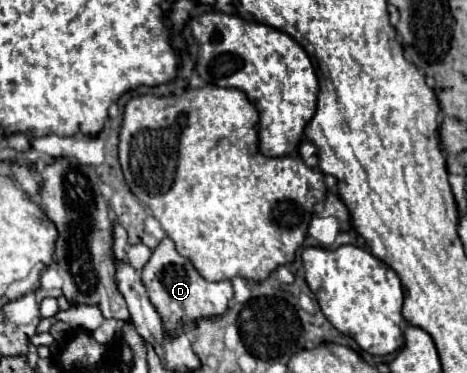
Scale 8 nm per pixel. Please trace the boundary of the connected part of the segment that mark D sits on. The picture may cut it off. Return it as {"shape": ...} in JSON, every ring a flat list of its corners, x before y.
{"shape":[[163,238,163,242,153,250,153,256,145,264,141,272,141,282,147,290,147,296,155,310,163,318,165,334,175,334,185,324,203,320,203,318,217,318,227,312,229,300,233,298,233,286,229,280,221,282,207,282,193,264,175,250,171,238]]}

